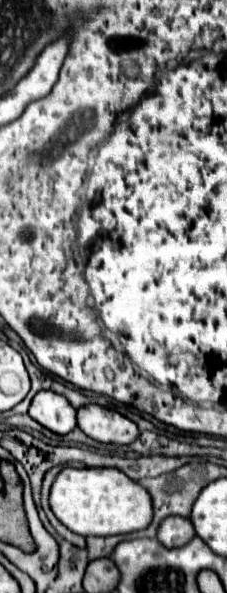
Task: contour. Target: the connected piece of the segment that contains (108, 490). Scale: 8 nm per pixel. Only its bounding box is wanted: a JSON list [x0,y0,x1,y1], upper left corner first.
[50,467,152,537]

